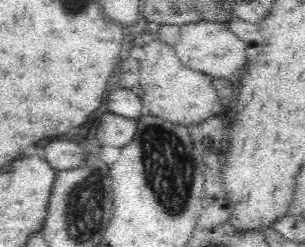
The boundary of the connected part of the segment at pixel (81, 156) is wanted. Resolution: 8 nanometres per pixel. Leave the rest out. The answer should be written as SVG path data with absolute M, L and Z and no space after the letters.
M53 140L45 146L45 158L52 168L59 173L63 170L75 169L87 160L87 151L72 140Z

